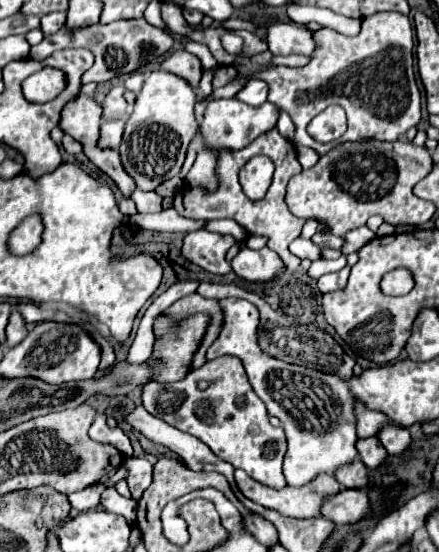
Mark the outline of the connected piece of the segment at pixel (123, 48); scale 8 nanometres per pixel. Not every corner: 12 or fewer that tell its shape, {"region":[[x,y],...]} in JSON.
{"region":[[145,18],[61,28],[31,46],[33,60],[89,48],[87,82],[107,82],[161,58],[169,32]]}

